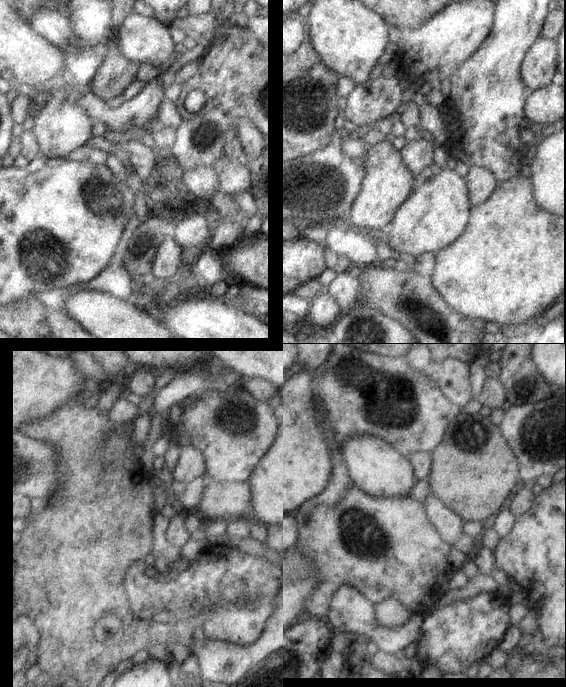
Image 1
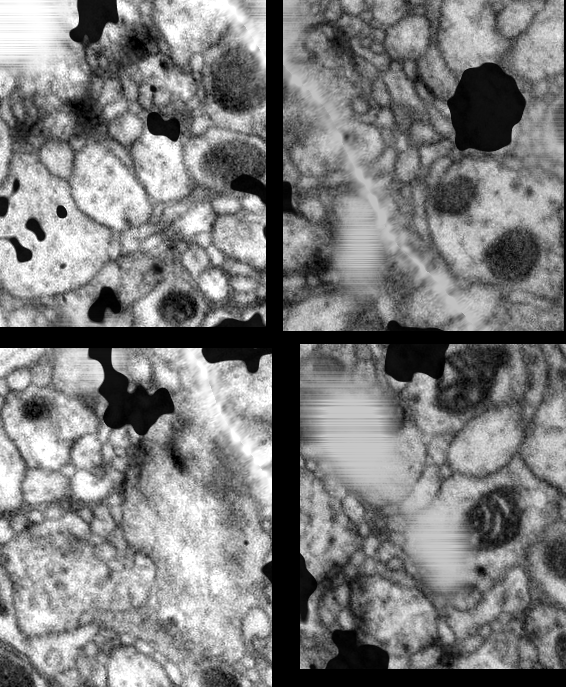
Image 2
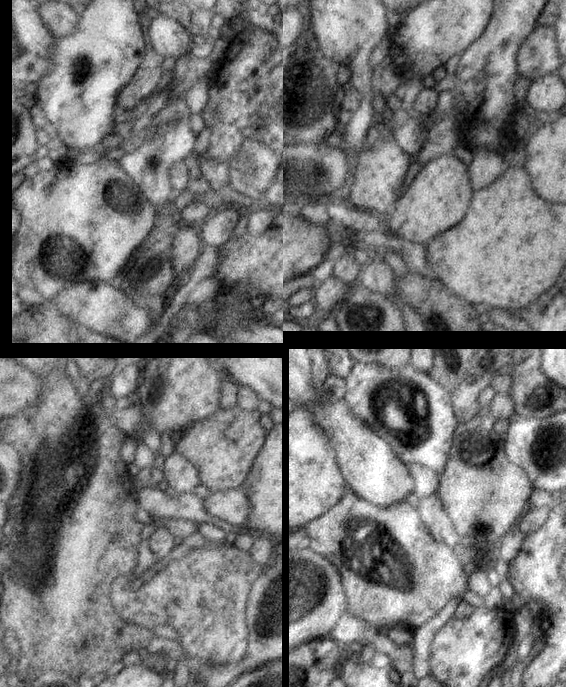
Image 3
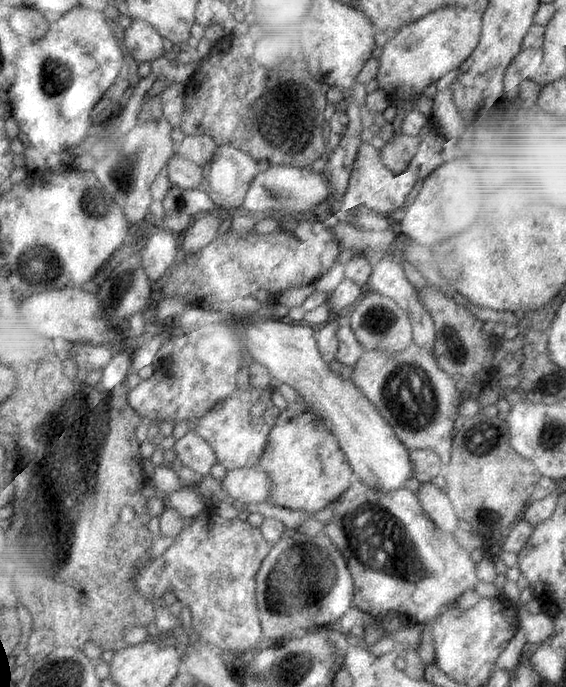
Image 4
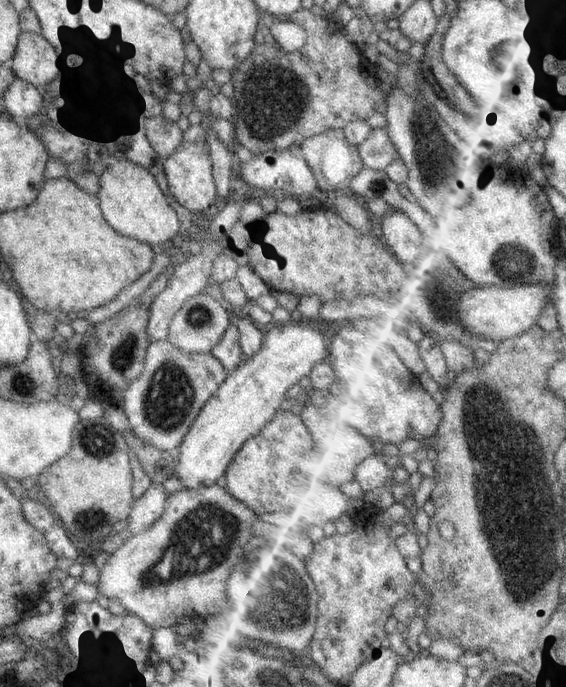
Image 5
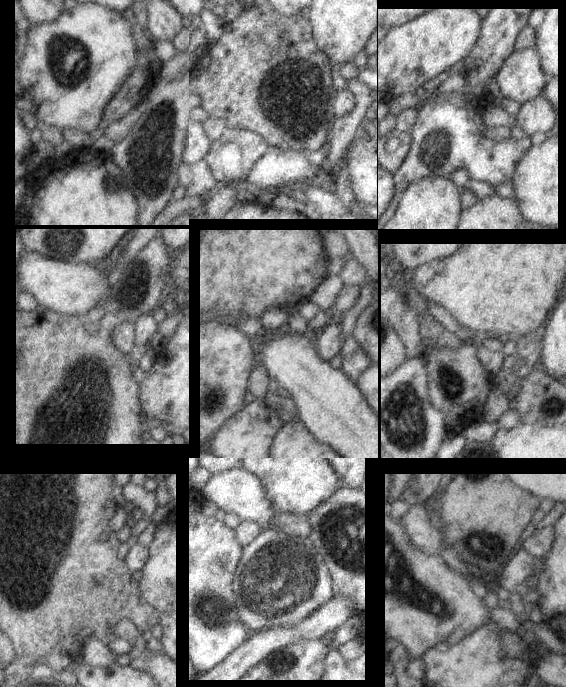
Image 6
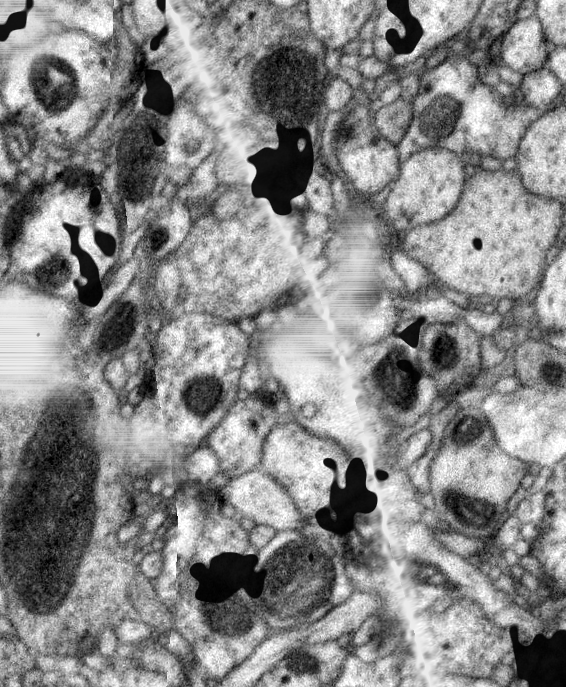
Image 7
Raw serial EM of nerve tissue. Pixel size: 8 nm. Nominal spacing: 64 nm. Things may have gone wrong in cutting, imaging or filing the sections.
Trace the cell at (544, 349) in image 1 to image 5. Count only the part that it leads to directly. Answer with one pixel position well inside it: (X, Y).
(4, 330)

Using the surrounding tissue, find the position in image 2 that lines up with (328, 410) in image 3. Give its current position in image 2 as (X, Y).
(536, 378)

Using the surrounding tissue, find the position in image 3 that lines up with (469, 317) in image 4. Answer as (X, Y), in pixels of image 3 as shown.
(457, 312)

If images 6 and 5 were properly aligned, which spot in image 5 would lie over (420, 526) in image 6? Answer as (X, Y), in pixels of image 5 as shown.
(156, 504)

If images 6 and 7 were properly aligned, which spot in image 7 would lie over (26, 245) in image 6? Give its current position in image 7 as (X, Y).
(15, 280)

